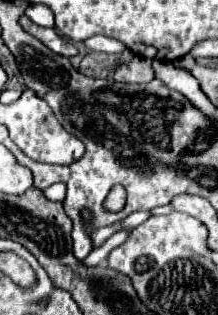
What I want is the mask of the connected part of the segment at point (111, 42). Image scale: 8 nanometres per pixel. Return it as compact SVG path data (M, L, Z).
M93 35L85 41L85 45L93 51L103 51L103 53L121 53L127 49L123 41L115 37L107 37L107 35Z

